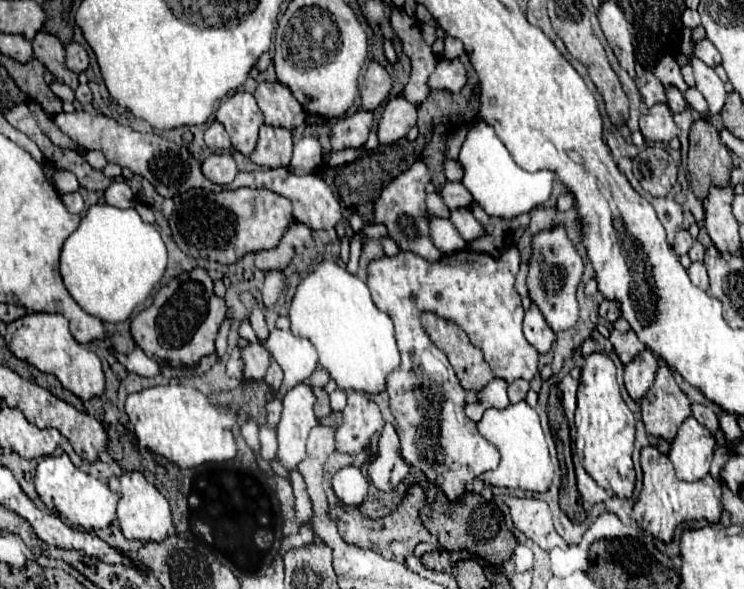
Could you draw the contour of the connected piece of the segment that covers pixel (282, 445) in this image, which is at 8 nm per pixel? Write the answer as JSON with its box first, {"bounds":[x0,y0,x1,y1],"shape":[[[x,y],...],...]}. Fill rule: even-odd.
{"bounds":[276,383,318,469],"shape":[[[300,383],[284,395],[284,411],[276,425],[278,431],[276,457],[286,469],[296,469],[296,465],[304,459],[310,429],[318,425],[312,405],[314,393],[310,385]]]}

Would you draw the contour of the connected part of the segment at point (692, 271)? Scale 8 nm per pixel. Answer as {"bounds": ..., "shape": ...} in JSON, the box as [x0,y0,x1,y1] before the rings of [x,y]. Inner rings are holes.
{"bounds":[688,263,710,291],"shape":[[[692,263],[690,269],[688,269],[688,275],[690,275],[690,281],[692,281],[696,287],[700,287],[700,289],[704,289],[704,291],[708,289],[710,279],[708,279],[708,271],[706,271],[704,263]]]}

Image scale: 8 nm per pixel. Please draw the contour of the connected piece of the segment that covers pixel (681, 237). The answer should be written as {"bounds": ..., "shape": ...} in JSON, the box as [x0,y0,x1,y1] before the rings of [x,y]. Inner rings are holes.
{"bounds":[672,231,694,255],"shape":[[[678,231],[678,233],[676,233],[676,239],[674,239],[672,249],[674,249],[674,253],[676,253],[676,255],[686,255],[686,253],[688,253],[688,249],[692,247],[692,243],[694,243],[694,239],[690,237],[690,233],[688,233],[688,231]]]}

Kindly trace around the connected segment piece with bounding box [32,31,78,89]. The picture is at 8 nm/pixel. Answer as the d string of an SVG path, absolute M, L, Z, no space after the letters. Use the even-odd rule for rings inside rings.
M40 31L34 41L34 57L62 83L70 85L72 89L78 87L78 75L66 67L66 51L64 45L50 33Z

